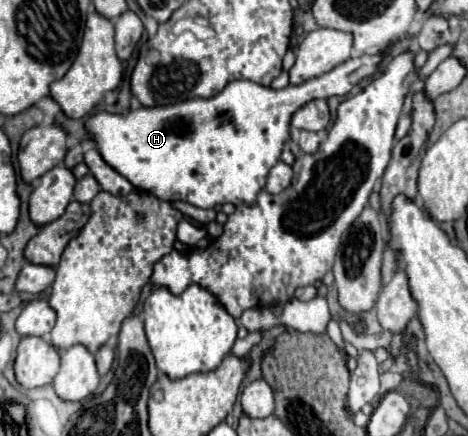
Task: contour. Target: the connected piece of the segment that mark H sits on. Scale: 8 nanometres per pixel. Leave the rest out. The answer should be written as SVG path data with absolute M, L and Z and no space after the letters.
M380 53L352 57L320 77L314 77L302 85L288 85L280 91L272 87L262 87L252 81L232 81L210 99L188 99L168 107L152 109L140 107L122 115L102 111L86 121L86 129L92 133L102 159L140 191L148 191L168 201L186 201L202 209L210 209L224 203L252 205L258 191L266 185L266 175L270 167L280 159L282 147L290 139L288 129L292 113L312 99L346 95L356 83L376 71L378 61Z

